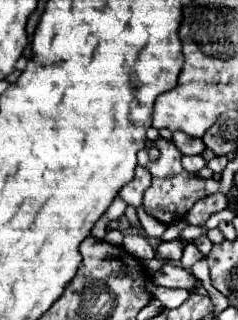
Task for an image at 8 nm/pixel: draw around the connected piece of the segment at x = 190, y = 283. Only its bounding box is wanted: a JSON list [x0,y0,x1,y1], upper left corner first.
[152,264,198,288]

